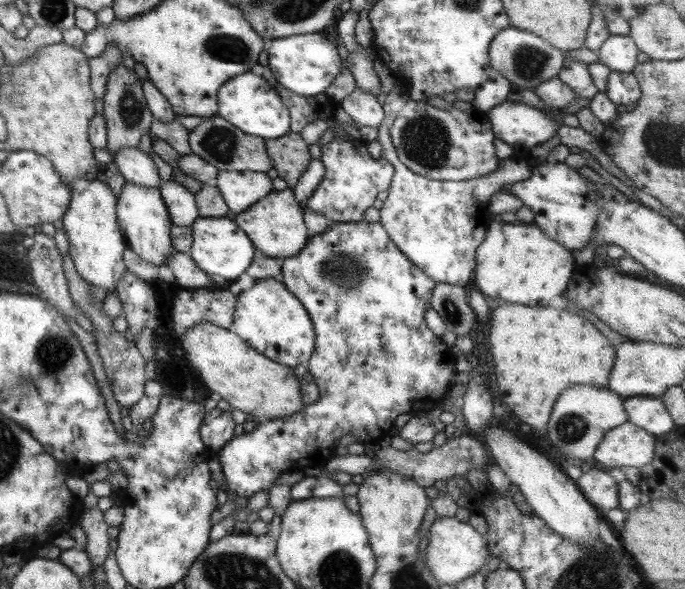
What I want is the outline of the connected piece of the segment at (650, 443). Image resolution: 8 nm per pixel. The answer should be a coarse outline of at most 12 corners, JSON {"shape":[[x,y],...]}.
{"shape":[[630,422],[603,436],[594,462],[646,466],[655,437]]}

